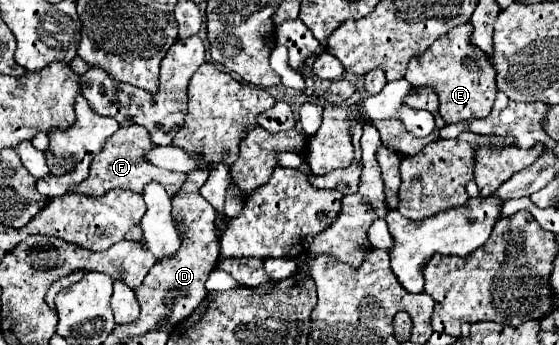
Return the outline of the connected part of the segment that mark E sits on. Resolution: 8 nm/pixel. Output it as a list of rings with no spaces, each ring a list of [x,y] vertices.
[[[465,23],[461,27],[455,27],[449,31],[449,35],[443,35],[427,47],[421,55],[413,57],[409,61],[409,69],[405,79],[413,87],[429,87],[439,97],[439,115],[445,123],[457,123],[461,119],[473,119],[473,117],[485,117],[489,115],[497,85],[495,85],[495,69],[489,63],[489,57],[475,45],[471,45],[471,33],[473,25]]]

